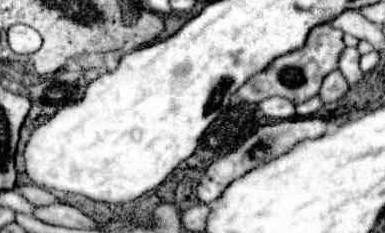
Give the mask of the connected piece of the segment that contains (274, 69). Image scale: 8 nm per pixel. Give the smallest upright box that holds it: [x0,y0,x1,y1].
[238,23,346,105]

